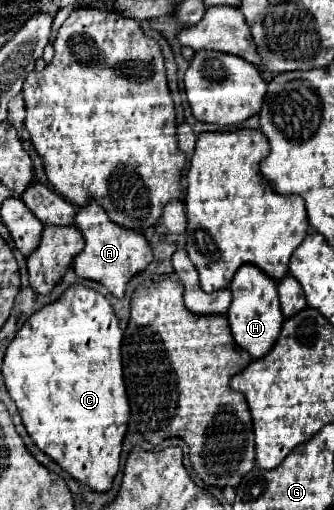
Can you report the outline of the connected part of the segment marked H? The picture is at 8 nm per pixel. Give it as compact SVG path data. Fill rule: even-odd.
M245 264L243 268L239 268L239 272L235 274L229 288L233 292L233 302L231 302L231 308L227 312L227 318L231 324L233 338L235 338L239 348L243 348L251 354L253 360L259 360L261 356L271 352L273 344L279 338L281 326L285 322L285 318L281 314L281 306L279 306L277 282L271 280L265 272L257 270L255 266Z

